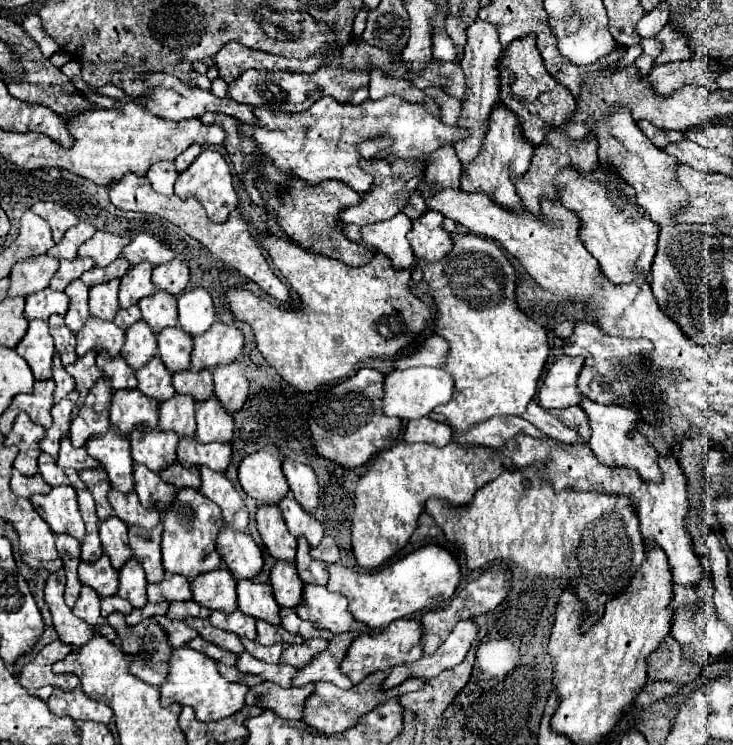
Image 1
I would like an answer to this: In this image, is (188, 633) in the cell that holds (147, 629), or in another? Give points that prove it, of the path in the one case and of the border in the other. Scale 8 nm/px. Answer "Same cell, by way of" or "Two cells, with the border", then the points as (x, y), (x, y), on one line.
Two cells, with the border (155, 617), (156, 622), (160, 624), (160, 626), (164, 627), (165, 633), (168, 633), (168, 640), (169, 643), (172, 644), (173, 648)

